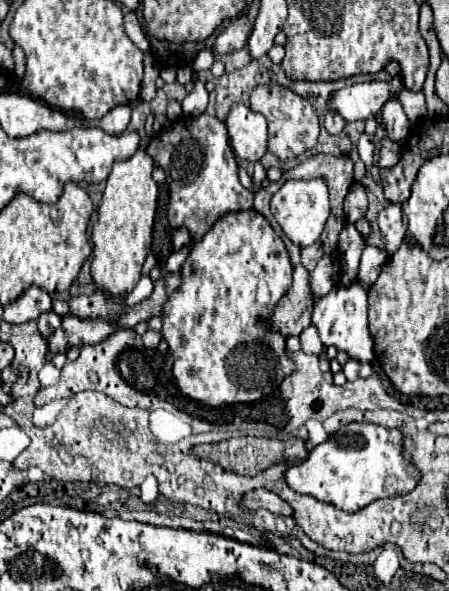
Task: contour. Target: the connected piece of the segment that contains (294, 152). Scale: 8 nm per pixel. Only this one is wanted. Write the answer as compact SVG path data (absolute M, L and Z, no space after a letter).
M278 84L256 86L250 94L250 108L254 112L260 112L268 120L268 150L276 154L280 160L294 160L302 152L316 146L320 134L318 114L312 108L310 100L304 100L290 88Z

